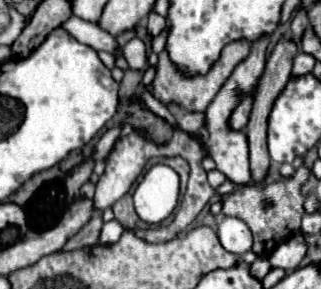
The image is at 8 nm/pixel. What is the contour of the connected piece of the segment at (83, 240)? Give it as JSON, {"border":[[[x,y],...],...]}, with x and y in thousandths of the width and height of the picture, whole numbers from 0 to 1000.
{"border":[[[293,740],[287,761],[268,775],[268,789],[255,789],[255,803],[243,803],[237,817],[224,817],[224,824],[206,837],[199,865],[243,865],[243,858],[274,858],[274,851],[305,844],[318,775],[324,775],[318,747],[312,747],[312,740]]]}

